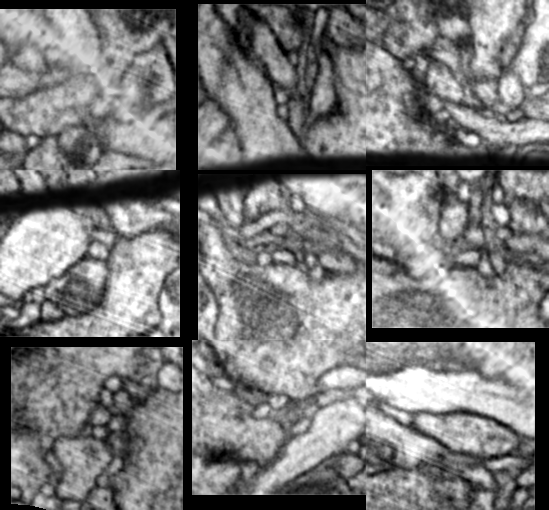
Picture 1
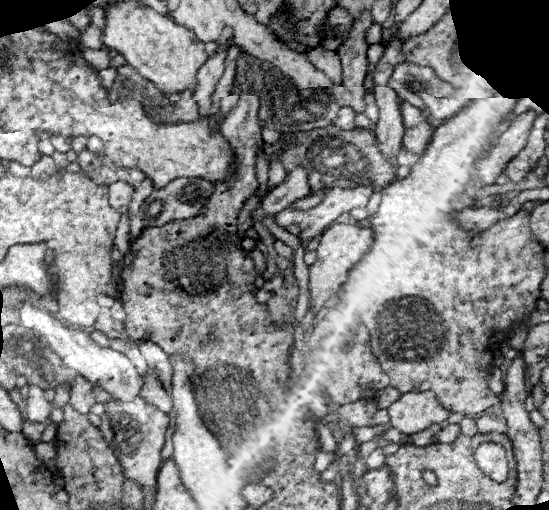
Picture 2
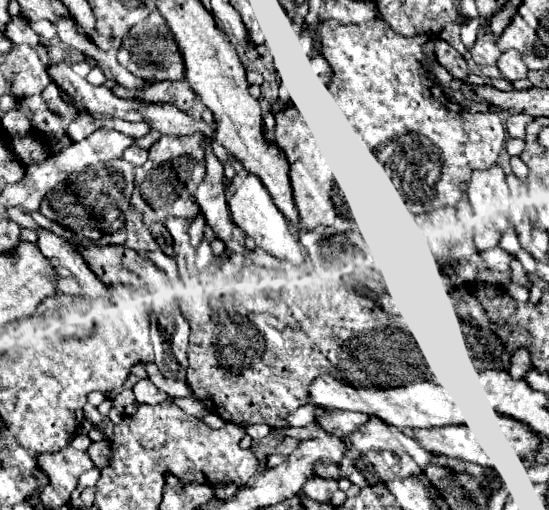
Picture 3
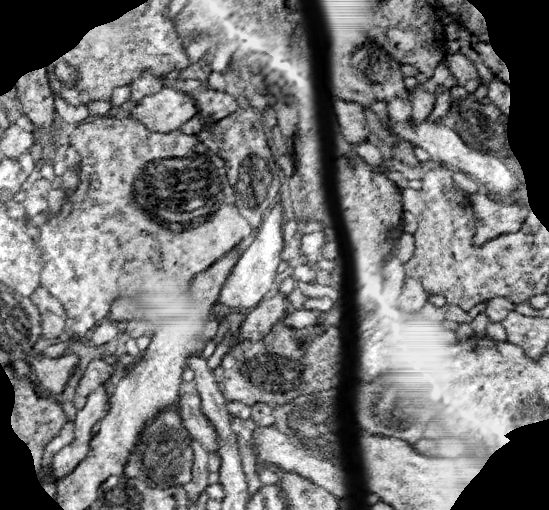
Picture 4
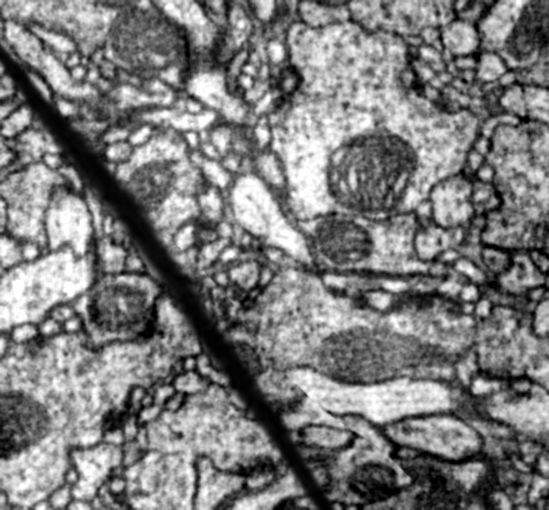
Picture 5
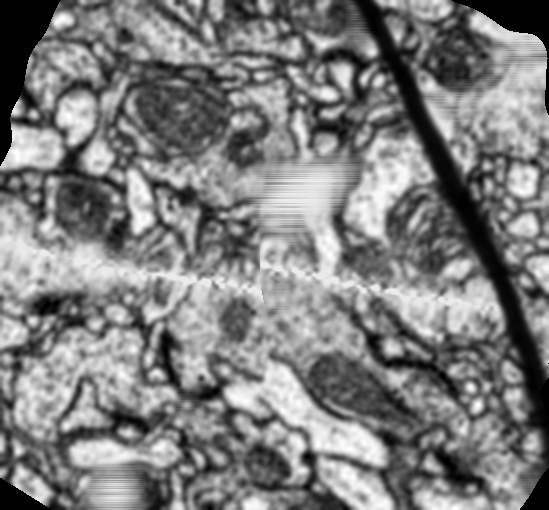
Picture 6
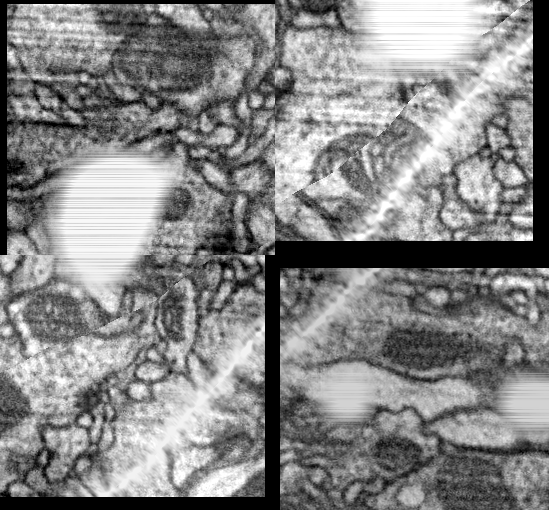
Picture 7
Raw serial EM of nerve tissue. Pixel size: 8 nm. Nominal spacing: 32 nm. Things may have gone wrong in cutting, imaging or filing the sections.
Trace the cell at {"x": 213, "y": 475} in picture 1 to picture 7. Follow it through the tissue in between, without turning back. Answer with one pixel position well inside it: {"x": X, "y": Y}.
{"x": 186, "y": 459}

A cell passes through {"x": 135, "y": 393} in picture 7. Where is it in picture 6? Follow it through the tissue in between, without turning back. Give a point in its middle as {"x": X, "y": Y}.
{"x": 96, "y": 324}

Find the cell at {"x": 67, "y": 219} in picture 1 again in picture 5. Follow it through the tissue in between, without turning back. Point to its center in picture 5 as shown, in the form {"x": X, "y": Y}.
{"x": 28, "y": 293}

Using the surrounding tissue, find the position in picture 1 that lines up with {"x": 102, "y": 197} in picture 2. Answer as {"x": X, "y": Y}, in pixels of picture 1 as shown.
{"x": 167, "y": 397}

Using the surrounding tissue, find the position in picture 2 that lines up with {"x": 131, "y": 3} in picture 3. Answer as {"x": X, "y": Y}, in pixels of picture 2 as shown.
{"x": 453, "y": 58}

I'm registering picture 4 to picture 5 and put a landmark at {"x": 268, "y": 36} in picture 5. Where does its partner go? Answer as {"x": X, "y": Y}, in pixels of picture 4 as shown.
{"x": 94, "y": 345}

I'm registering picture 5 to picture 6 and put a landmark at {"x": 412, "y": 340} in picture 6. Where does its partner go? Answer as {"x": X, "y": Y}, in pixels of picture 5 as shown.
{"x": 396, "y": 282}

